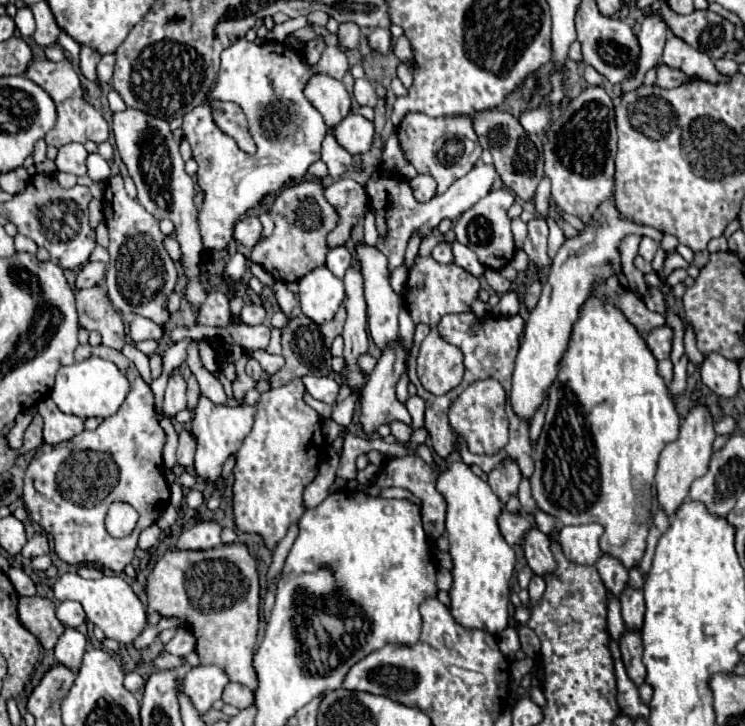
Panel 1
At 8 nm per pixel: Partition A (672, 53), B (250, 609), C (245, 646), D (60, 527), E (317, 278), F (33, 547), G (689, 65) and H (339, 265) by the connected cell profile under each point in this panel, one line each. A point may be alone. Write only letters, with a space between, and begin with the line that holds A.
A G
B C
D
E
F
H

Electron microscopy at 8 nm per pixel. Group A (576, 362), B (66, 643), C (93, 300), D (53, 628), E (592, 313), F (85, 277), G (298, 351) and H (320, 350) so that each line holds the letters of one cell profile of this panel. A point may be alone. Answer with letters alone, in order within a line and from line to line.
A E
B
C
D
F
G H

